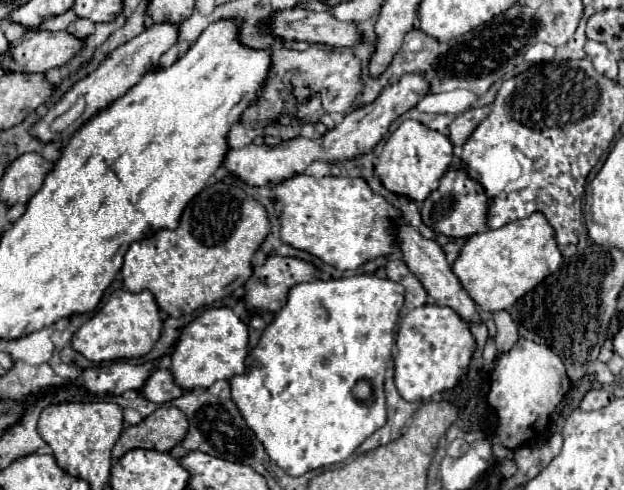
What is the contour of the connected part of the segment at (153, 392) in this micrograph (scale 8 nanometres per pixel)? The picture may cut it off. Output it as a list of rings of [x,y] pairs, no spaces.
[[[157,369],[147,379],[141,393],[143,393],[143,397],[147,397],[153,403],[167,403],[171,399],[181,397],[185,393],[185,389],[175,383],[173,373],[169,369]]]

